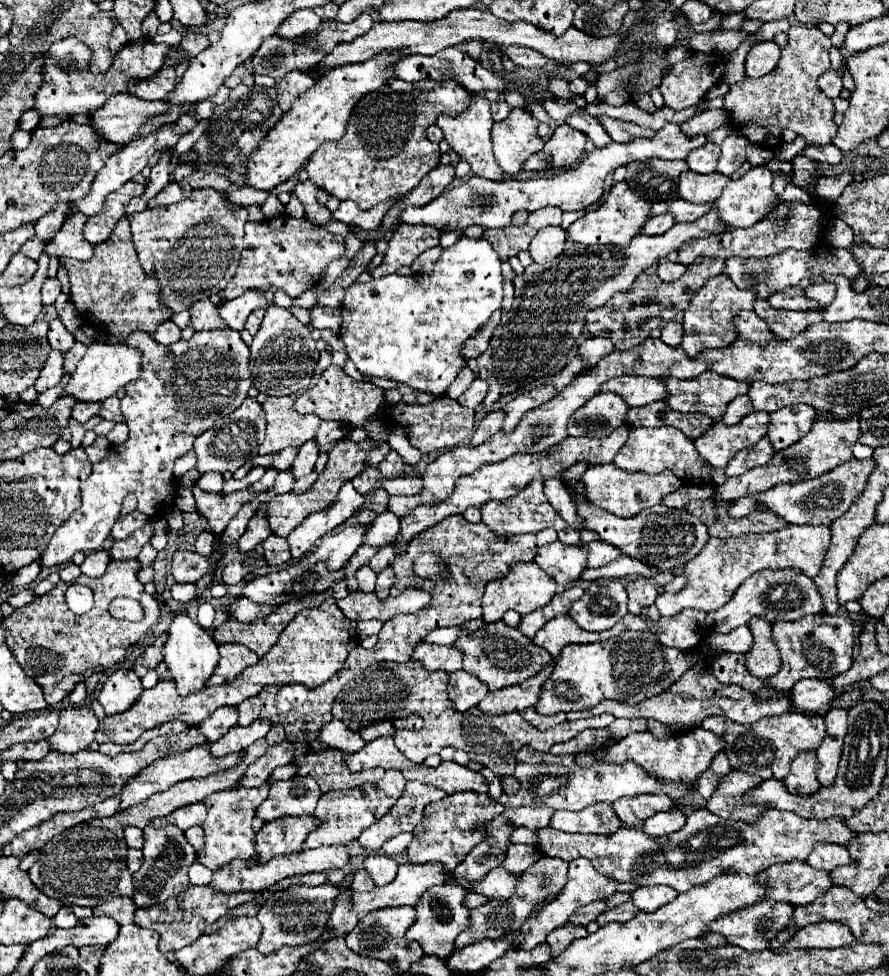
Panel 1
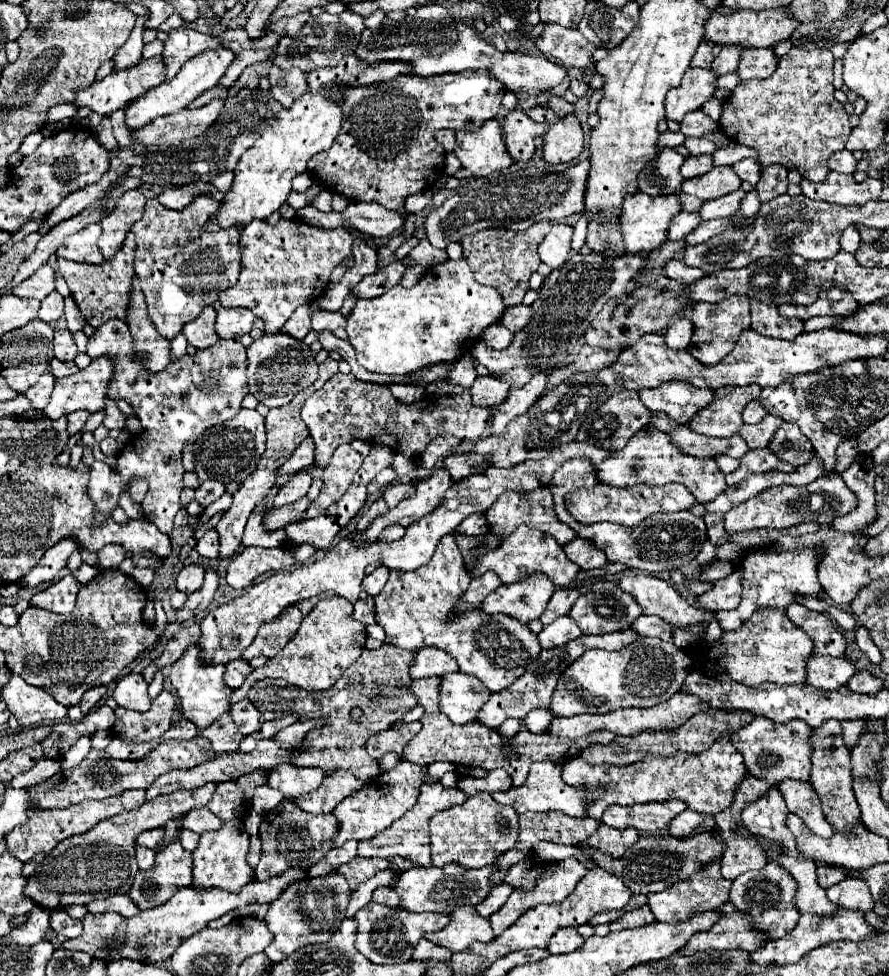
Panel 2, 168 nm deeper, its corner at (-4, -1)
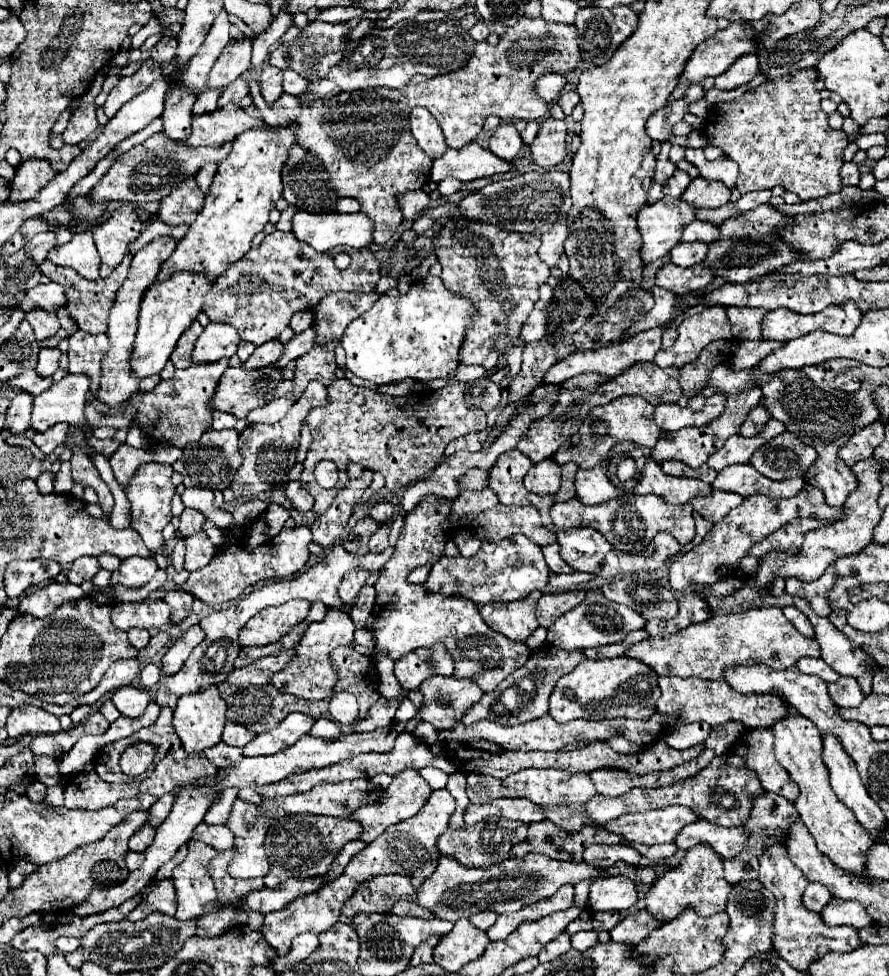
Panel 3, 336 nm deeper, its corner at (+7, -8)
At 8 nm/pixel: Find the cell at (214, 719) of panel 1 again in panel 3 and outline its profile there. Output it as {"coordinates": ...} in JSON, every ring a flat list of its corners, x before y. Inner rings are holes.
{"coordinates":[[220,742,218,746,212,746,210,750,204,750,206,758,218,766,218,768,228,768,228,766,234,766,238,764,244,754,242,754,242,748,234,748,234,746,226,746,224,742]]}

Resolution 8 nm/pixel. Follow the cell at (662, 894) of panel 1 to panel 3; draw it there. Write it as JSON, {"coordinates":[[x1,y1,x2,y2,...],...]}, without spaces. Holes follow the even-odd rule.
{"coordinates":[[694,846,686,852,676,868,668,870,654,882,654,886,650,886,646,894,646,910,660,922,674,920,688,908,696,910,700,916,712,916,726,910,730,890,732,884,726,882,722,872,722,858,718,858,718,854,714,854,714,850,710,850,708,846]]}

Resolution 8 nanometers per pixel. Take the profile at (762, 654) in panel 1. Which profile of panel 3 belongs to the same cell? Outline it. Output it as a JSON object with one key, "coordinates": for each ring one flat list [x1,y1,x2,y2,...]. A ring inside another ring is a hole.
{"coordinates":[[754,608,736,614,716,614,706,622,690,624,688,628,664,636,646,638,640,644,628,648,624,656,634,658,650,666,658,676,680,678,724,678,726,666,734,664,758,664,764,662,774,670,786,670,798,662,798,658,820,656,820,646,814,638,802,636,784,616,782,608]]}

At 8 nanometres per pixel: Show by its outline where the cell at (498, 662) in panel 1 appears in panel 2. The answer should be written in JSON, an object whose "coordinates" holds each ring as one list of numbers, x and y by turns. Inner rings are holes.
{"coordinates":[[445,535,425,567,415,571,391,571,387,585,375,597,377,623,387,633,385,643,393,643,403,649,421,649,425,645,443,649,457,659,461,671,481,679,491,693,499,693,527,671,541,653,541,645,537,643,537,635,509,615,469,611,469,615,461,615,461,619,453,619,453,623,449,623,449,611,461,597,461,591,469,585,469,579,471,577,465,571,465,563,453,535]]}

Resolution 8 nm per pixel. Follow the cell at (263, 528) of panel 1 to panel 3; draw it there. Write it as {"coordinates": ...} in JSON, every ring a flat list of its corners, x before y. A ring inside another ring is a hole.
{"coordinates":[[270,504,270,508,266,510,266,514,264,514,264,522,266,522,266,526,268,526,268,530,266,530,266,536,268,538,274,538,280,530,282,530,282,526,284,526,284,522,290,518,290,512,286,510,286,508,282,508,282,506,278,506,278,504]]}

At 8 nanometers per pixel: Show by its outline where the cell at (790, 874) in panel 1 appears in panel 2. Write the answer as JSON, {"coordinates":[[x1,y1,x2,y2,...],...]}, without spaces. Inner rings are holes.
{"coordinates":[[767,863,759,871,749,871,739,875,733,881,729,901,741,911,749,911,753,915,755,927,759,931,765,931,769,939,779,939,797,925,797,919,801,915,799,909,795,907,795,893,797,893,797,883,789,875,789,871,779,863]]}

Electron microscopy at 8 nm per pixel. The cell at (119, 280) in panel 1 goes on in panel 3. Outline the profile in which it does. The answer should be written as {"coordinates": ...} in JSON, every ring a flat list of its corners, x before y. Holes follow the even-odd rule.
{"coordinates":[[130,254,124,258,124,262,118,266,118,270,114,270,114,274,110,278,98,278,98,280,86,280,82,278,78,272,70,270,70,268,60,268,60,266,54,266,50,260,42,262,40,264,40,270,44,276,48,276,52,282,58,282,66,288,66,294,70,298,70,304,66,306,66,310,70,312,70,316,78,322,80,330,88,332,88,334,104,334,106,328,108,328,108,312,114,304,114,296,116,296,116,290,122,286,122,282,126,280,126,274,128,274,128,266,130,266]]}

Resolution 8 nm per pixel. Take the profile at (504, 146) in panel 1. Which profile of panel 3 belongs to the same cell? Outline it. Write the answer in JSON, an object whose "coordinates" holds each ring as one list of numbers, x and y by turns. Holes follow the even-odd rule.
{"coordinates":[[492,136,488,142,488,150,508,162,518,154,520,148,522,148,520,136]]}

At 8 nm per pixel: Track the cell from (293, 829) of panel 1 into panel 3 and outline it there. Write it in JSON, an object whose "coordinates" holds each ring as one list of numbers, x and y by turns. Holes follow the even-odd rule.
{"coordinates":[[296,814,274,820,266,836,266,850,270,854,270,874,264,878,266,886,276,888,288,878,314,878,326,874,334,858,342,852,344,844,350,840,358,840,362,830,364,828,360,822,332,816]]}

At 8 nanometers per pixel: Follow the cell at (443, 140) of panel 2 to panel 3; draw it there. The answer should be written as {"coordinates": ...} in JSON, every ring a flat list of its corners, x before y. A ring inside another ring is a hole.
{"coordinates":[[416,112,410,114,410,132,416,138,418,146,432,158,440,158,446,152,446,142,442,136,442,130,436,122,436,118,428,112]]}

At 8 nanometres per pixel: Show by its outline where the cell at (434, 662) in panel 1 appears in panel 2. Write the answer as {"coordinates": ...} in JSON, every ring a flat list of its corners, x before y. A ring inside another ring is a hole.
{"coordinates":[[423,647,417,651,409,673,413,679,423,679,423,677,443,677,451,671,459,671,459,665,457,661,453,661,449,653,433,647]]}

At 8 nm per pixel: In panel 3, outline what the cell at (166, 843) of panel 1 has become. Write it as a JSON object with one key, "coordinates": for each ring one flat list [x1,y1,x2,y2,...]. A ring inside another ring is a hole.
{"coordinates":[[170,880,168,882,158,882,146,894,142,904,128,914,128,920,138,922,138,920,148,918,152,912,160,912,160,914,168,914,168,916,176,914,176,892,174,892,174,886,172,886]]}

